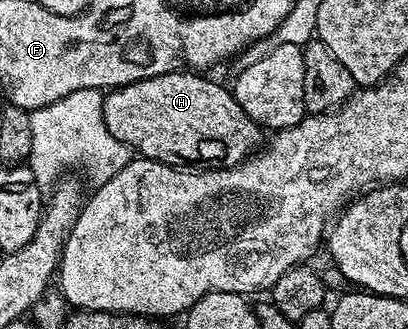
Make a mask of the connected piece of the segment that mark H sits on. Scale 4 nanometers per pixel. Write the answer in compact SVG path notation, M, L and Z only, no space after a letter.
M178 70L112 89L106 95L103 106L107 130L111 130L111 134L115 134L115 138L126 144L138 157L146 160L174 166L217 166L223 162L224 167L234 168L242 164L262 147L263 129L247 118L247 114L243 114L243 106L235 102L232 91L226 85L224 88L205 76L208 75L193 70Z

